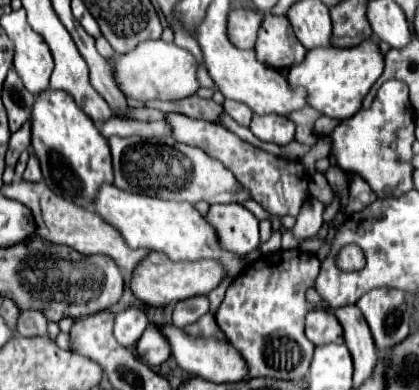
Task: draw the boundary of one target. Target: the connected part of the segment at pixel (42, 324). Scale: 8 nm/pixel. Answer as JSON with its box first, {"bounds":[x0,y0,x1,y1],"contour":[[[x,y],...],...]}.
{"bounds":[16,310,48,336],"contour":[[[20,310],[16,332],[20,336],[44,336],[48,332],[48,318],[38,310]]]}

